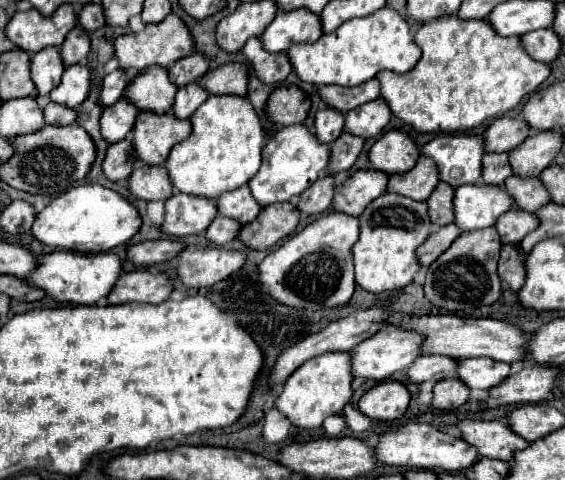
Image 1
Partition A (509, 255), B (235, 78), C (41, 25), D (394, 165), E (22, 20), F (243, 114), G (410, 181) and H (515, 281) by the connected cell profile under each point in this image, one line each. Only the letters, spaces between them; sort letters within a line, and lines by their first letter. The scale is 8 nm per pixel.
A H
B
C E
D
F
G

